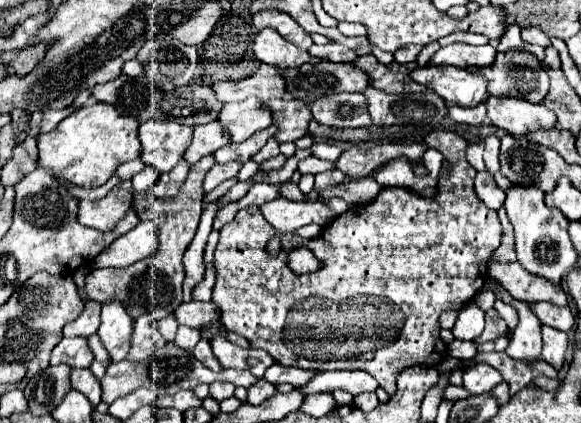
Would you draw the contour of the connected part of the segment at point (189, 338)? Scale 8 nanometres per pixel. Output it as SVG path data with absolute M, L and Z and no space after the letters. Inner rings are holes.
M178 326L178 332L176 332L176 340L174 344L184 348L184 350L192 350L200 340L200 330L196 328L188 328L188 326Z

